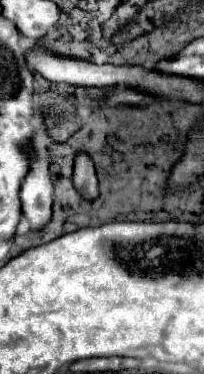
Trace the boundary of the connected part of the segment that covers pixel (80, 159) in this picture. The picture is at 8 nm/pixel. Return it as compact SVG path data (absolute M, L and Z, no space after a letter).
M79 153L75 157L75 171L73 171L73 185L81 193L85 201L95 201L99 197L99 185L97 185L95 169L91 159L85 153Z

